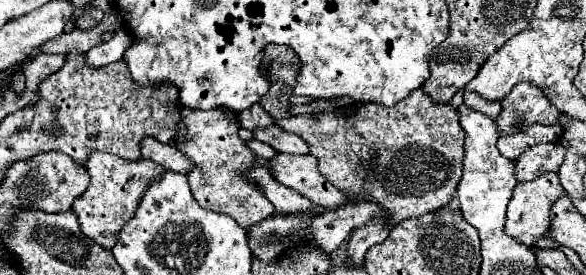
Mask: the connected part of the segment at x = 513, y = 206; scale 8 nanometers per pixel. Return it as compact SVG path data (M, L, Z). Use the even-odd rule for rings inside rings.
M549 172L543 174L531 182L519 182L513 190L513 198L507 206L507 222L505 222L505 232L509 238L515 238L517 242L525 244L527 248L535 246L539 238L543 238L549 230L549 208L551 204L561 196L563 188L559 184L557 174Z

